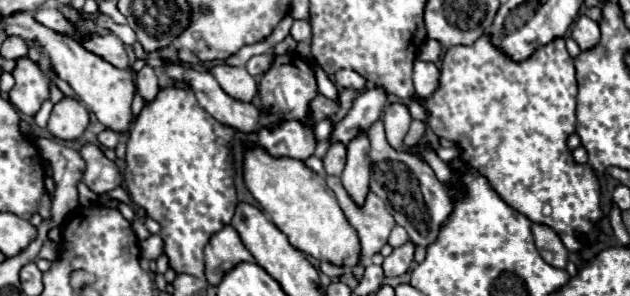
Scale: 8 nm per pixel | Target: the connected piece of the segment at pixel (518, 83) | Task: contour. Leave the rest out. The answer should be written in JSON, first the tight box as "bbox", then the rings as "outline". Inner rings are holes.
{"bbox":[426,34,602,252],"outline":[[[482,34],[472,46],[454,46],[454,48],[448,48],[446,54],[444,54],[444,60],[442,60],[442,66],[440,66],[440,72],[442,72],[442,78],[440,78],[440,88],[434,92],[434,96],[430,100],[426,100],[426,106],[430,110],[430,128],[434,132],[438,132],[442,138],[448,138],[448,140],[454,140],[456,146],[460,148],[460,154],[448,162],[448,166],[454,170],[454,172],[466,172],[466,168],[472,168],[476,170],[480,176],[486,176],[488,178],[488,184],[492,186],[492,190],[510,206],[514,208],[516,212],[528,216],[532,222],[536,224],[544,224],[548,228],[552,228],[562,244],[566,246],[568,252],[580,252],[584,250],[586,246],[594,244],[598,240],[598,228],[596,224],[602,220],[602,208],[600,208],[600,180],[598,180],[598,172],[586,162],[586,164],[578,164],[574,162],[572,158],[572,150],[568,148],[568,136],[576,130],[576,72],[574,72],[574,60],[568,56],[566,52],[566,46],[564,46],[564,38],[554,38],[552,42],[536,48],[532,52],[530,58],[526,60],[512,60],[508,54],[504,54],[500,48],[496,48],[492,42],[490,42],[490,34]]]}

